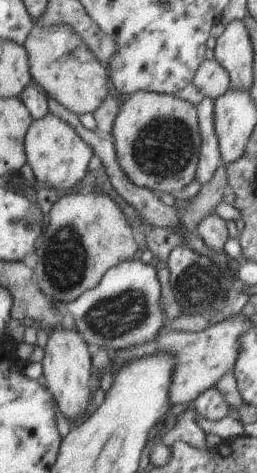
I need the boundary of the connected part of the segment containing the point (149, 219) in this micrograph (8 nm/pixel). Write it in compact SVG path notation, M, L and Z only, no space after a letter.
M47 95L48 108L52 115L59 116L61 120L67 121L75 131L83 138L91 147L95 150L95 155L99 157L102 162L103 169L105 170L105 176L111 181L111 185L115 188L115 192L124 199L127 204L130 204L138 212L139 216L143 218L143 221L153 228L179 228L182 225L182 219L180 218L179 210L176 206L167 206L152 190L135 186L123 172L123 169L117 162L117 153L114 147L114 143L99 137L94 131L87 130L80 121L80 117L75 113L68 111L63 105L60 105L55 99L52 99Z

